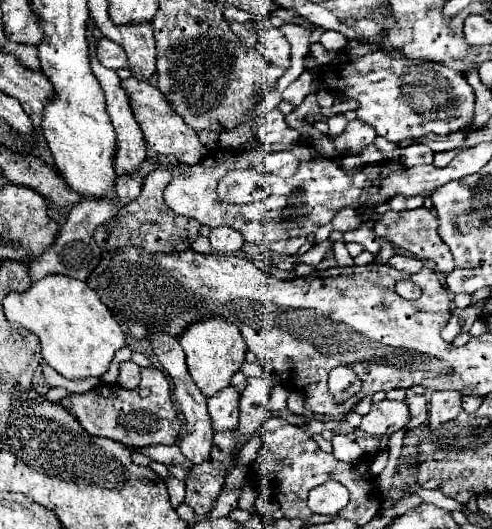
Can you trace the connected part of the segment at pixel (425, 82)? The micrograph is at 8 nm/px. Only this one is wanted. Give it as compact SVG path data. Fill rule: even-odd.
M373 51L363 57L349 57L349 55L337 55L335 61L327 67L323 67L323 85L339 95L347 95L359 103L357 117L369 125L375 127L377 135L397 143L405 137L423 137L425 133L447 133L447 123L453 119L465 119L471 121L475 113L475 93L467 79L443 65L431 63L431 61L417 61L417 59L407 59L407 57L397 57L385 51Z

